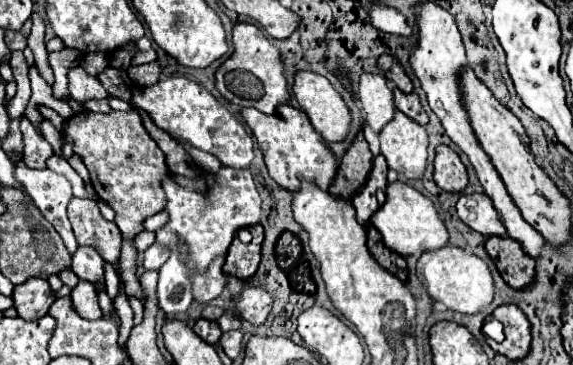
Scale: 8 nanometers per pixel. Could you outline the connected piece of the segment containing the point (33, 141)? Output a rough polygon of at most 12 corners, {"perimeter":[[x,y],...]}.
{"perimeter":[[20,122],[25,141],[23,163],[43,169],[53,155],[31,122]]}

